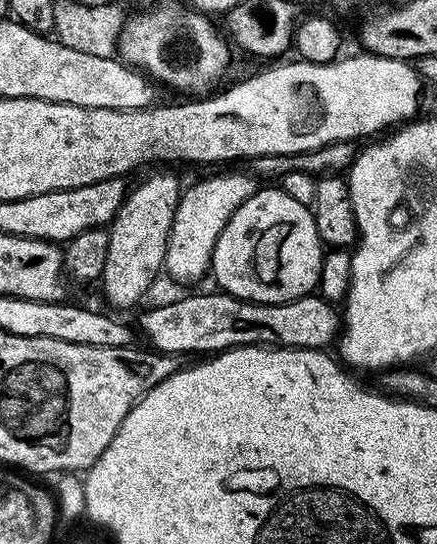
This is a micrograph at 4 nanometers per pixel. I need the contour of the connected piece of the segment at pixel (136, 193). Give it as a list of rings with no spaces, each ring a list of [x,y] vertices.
[[[151,174],[126,191],[126,198],[109,225],[109,256],[101,279],[103,294],[119,310],[135,306],[164,269],[167,245],[181,185],[171,174]]]

